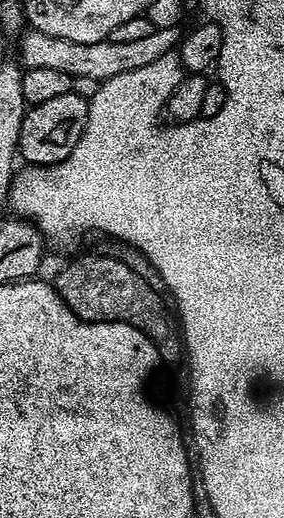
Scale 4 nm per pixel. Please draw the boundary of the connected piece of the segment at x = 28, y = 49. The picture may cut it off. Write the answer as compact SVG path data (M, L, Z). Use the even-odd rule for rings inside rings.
M178 27L155 28L153 34L130 42L113 42L109 38L101 42L69 42L69 38L53 38L53 34L27 30L22 33L21 39L18 41L20 44L17 56L24 69L42 66L48 70L61 70L61 74L69 74L76 81L102 82L116 77L117 74L126 74L131 70L148 65L154 59L170 53L180 40L181 32Z

